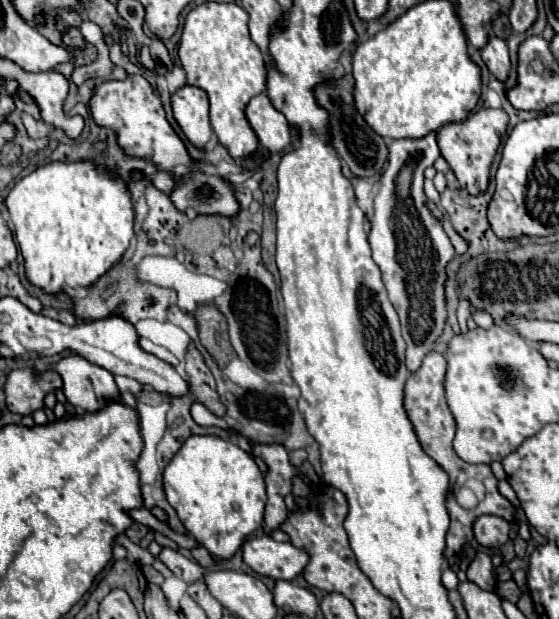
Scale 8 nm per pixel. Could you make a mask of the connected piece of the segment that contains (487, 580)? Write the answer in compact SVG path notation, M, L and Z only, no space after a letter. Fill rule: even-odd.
M477 552L475 560L469 564L467 570L467 578L471 582L475 582L479 588L483 590L495 590L497 588L497 580L495 580L495 568L491 564L491 556L487 552Z

